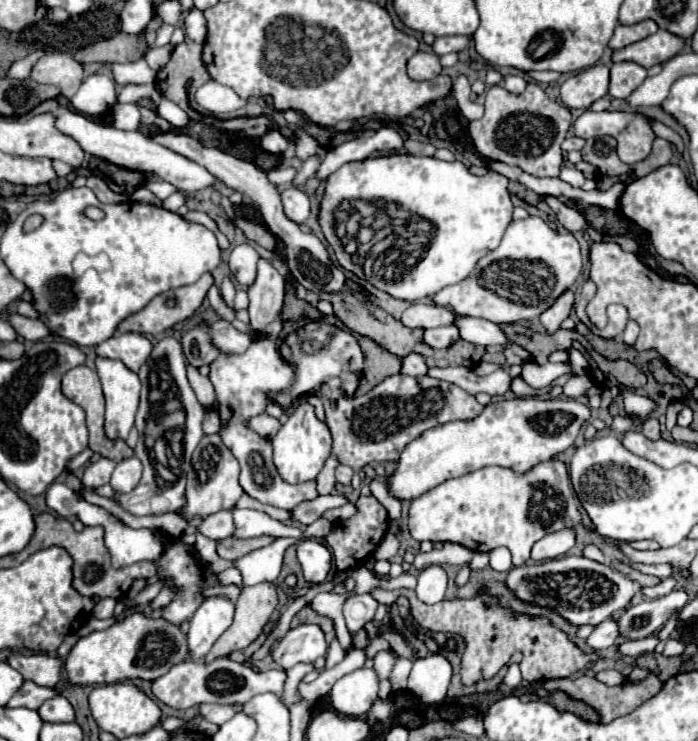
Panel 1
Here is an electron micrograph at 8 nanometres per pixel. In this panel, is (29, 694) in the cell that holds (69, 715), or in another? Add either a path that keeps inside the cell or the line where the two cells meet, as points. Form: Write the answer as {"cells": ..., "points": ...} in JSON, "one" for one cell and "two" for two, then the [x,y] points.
{"cells":"two","points":[[38,710],[46,701],[49,701],[51,698],[55,698],[56,696],[62,694]]}

